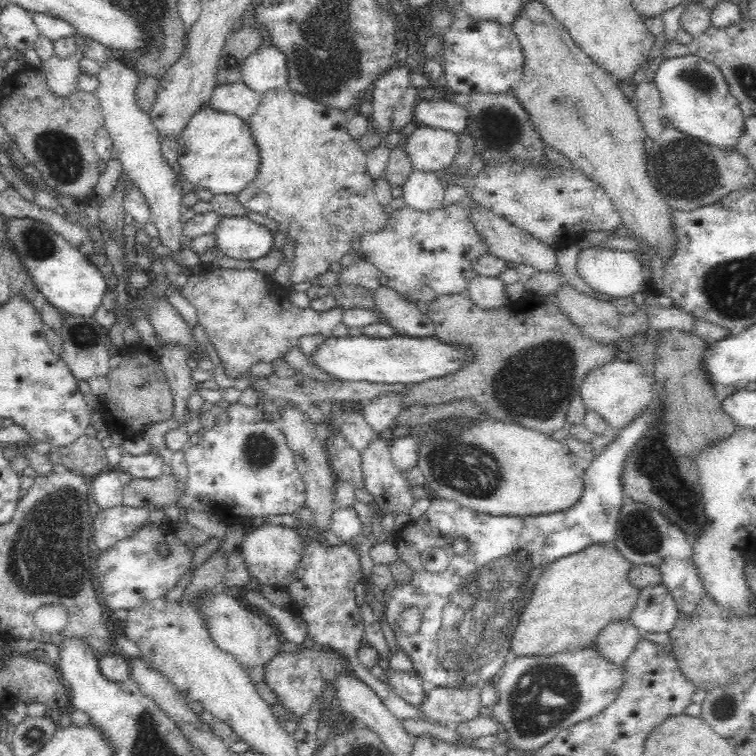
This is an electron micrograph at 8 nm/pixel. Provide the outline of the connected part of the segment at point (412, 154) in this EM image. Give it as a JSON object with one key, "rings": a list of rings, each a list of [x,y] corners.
{"rings":[[[417,126],[404,143],[404,151],[410,157],[413,170],[439,173],[450,167],[458,150],[459,133]]]}

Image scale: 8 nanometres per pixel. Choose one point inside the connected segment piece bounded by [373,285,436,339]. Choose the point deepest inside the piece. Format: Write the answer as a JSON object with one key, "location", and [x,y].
{"location":[403,315]}

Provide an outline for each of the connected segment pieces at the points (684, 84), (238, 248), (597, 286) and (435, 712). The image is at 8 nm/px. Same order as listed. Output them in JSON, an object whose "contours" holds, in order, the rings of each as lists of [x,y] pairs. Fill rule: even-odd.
{"contours":[[[[696,55],[665,58],[656,70],[653,81],[656,83],[661,95],[662,116],[669,118],[673,126],[680,132],[689,134],[702,143],[717,146],[722,150],[736,148],[738,138],[744,133],[744,116],[742,111],[740,111],[738,101],[729,92],[729,87],[716,65]]],[[[224,216],[218,220],[218,224],[214,226],[212,235],[214,235],[214,246],[228,258],[236,258],[242,260],[256,260],[271,251],[272,236],[274,230],[268,227],[256,224],[246,216],[230,217]]],[[[599,245],[581,249],[577,258],[576,272],[584,282],[584,289],[602,298],[632,297],[636,293],[644,292],[647,282],[642,272],[642,263],[636,259],[634,253],[626,250],[609,250]]],[[[471,687],[426,689],[422,704],[416,705],[420,710],[416,720],[422,719],[433,724],[456,726],[476,717],[480,717],[480,688]]]]}

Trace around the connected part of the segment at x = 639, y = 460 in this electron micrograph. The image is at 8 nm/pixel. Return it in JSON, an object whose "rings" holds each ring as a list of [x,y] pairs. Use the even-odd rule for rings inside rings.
{"rings":[[[664,330],[664,332],[659,332],[658,340],[656,340],[656,364],[654,364],[654,376],[652,378],[653,385],[659,385],[662,388],[658,397],[654,398],[655,404],[659,406],[655,421],[651,424],[652,428],[648,430],[648,436],[644,436],[642,440],[640,440],[640,444],[636,444],[636,448],[630,451],[626,462],[624,463],[624,468],[622,471],[622,486],[623,486],[623,494],[631,500],[642,503],[642,506],[648,508],[654,508],[659,510],[670,523],[678,526],[680,531],[684,532],[684,535],[688,536],[690,539],[690,546],[692,546],[692,541],[697,539],[697,536],[700,534],[700,529],[705,527],[705,524],[709,521],[707,516],[704,516],[704,501],[702,500],[702,487],[700,484],[700,476],[698,476],[698,470],[696,470],[696,464],[694,464],[694,460],[696,460],[697,456],[706,448],[712,448],[716,442],[722,442],[722,440],[726,440],[726,438],[730,438],[732,434],[736,432],[736,426],[730,419],[730,416],[726,414],[726,412],[722,411],[722,396],[720,392],[714,388],[712,385],[712,381],[707,376],[705,369],[703,368],[703,354],[706,348],[708,347],[708,343],[704,342],[698,336],[694,334],[685,334],[684,332],[679,332],[678,330]]]}

